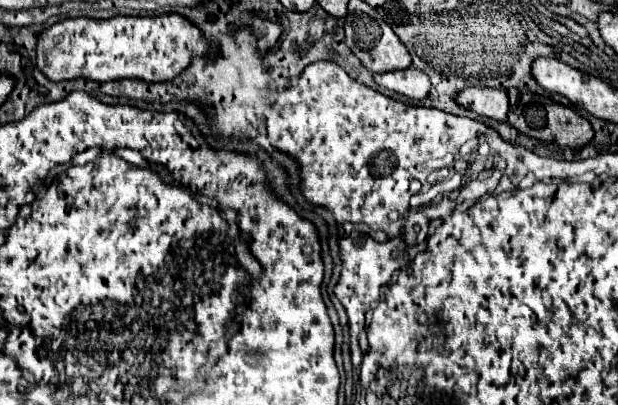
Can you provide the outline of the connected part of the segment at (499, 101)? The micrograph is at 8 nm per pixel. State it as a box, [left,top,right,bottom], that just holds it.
[456,88,508,120]

